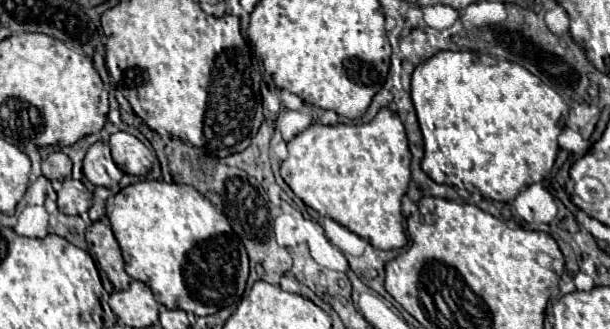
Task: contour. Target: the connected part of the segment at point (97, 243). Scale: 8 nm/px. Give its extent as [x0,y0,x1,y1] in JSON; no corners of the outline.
[85,222,131,290]

